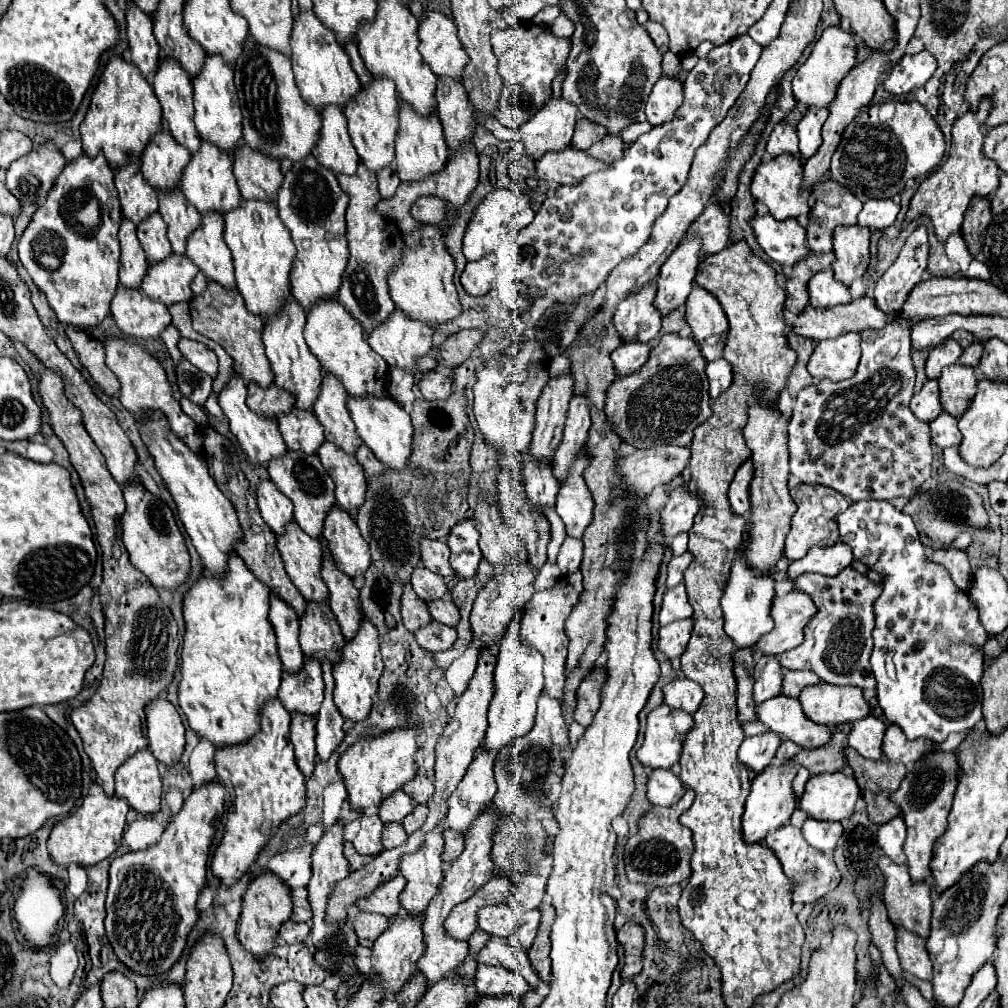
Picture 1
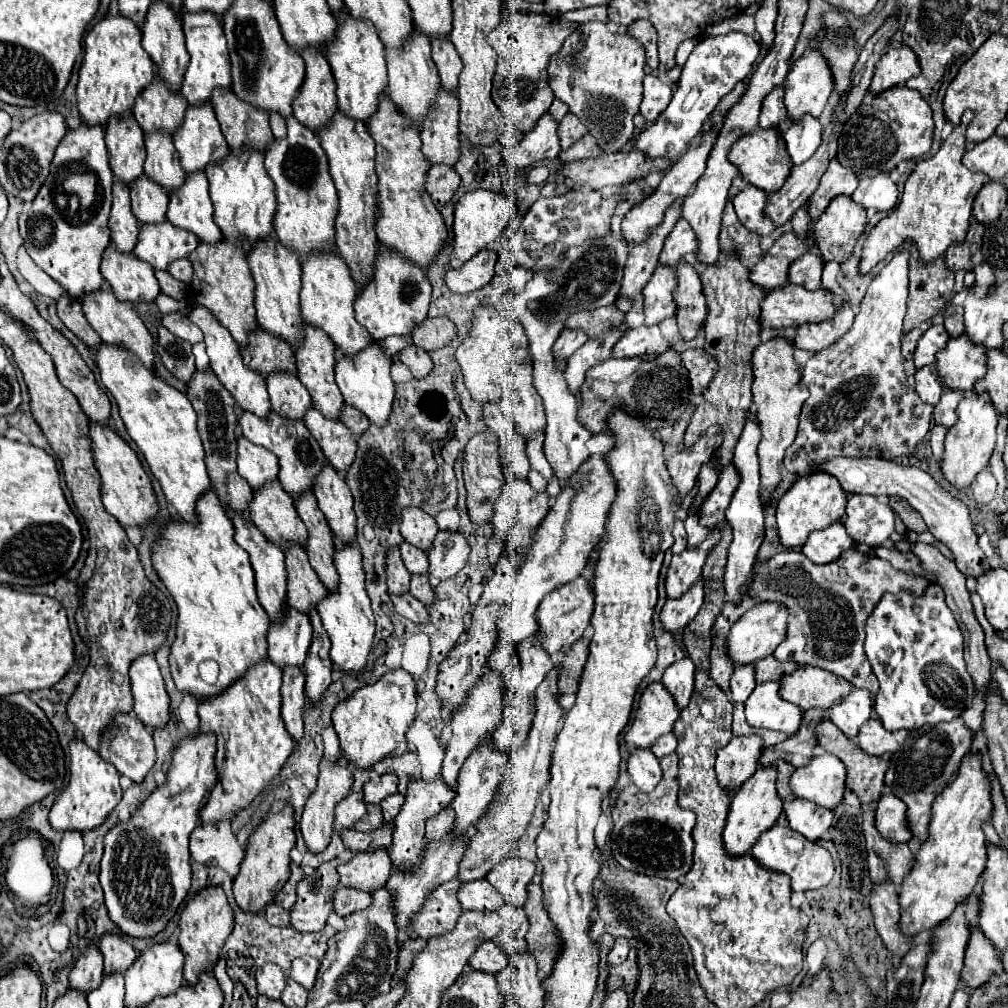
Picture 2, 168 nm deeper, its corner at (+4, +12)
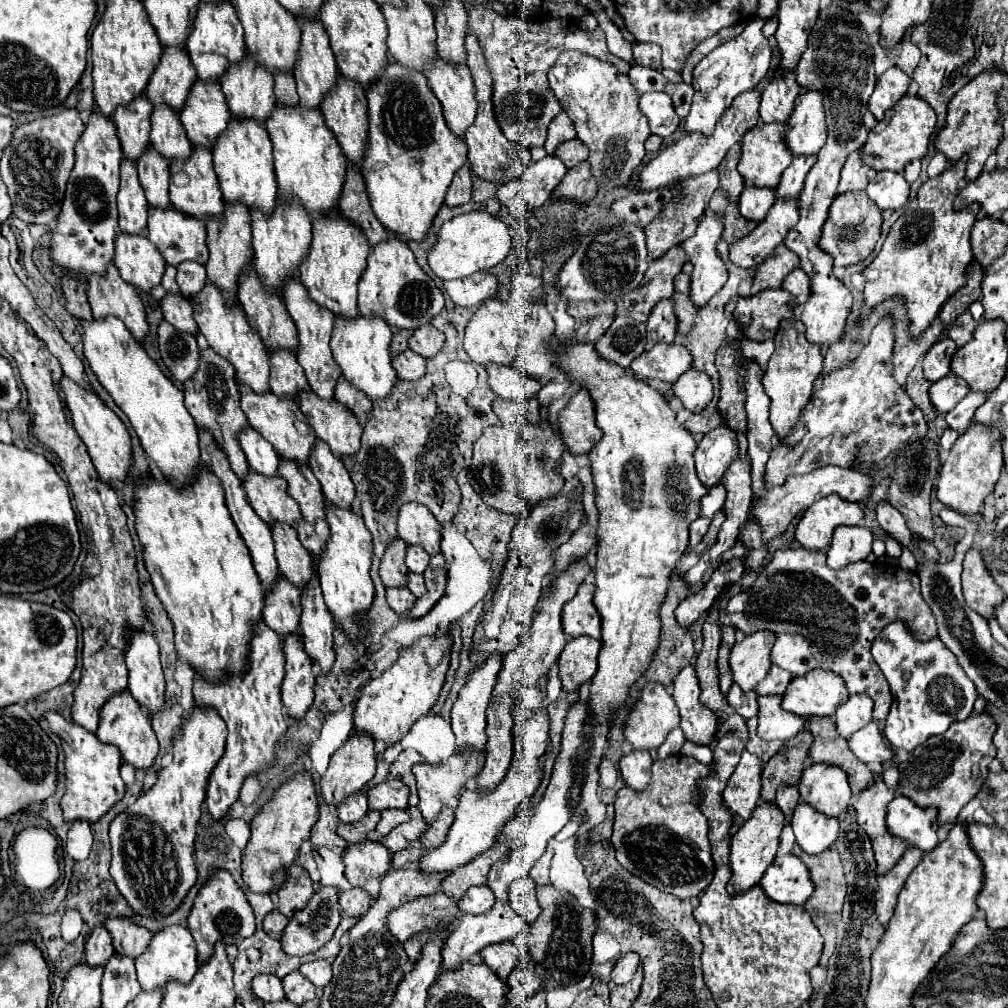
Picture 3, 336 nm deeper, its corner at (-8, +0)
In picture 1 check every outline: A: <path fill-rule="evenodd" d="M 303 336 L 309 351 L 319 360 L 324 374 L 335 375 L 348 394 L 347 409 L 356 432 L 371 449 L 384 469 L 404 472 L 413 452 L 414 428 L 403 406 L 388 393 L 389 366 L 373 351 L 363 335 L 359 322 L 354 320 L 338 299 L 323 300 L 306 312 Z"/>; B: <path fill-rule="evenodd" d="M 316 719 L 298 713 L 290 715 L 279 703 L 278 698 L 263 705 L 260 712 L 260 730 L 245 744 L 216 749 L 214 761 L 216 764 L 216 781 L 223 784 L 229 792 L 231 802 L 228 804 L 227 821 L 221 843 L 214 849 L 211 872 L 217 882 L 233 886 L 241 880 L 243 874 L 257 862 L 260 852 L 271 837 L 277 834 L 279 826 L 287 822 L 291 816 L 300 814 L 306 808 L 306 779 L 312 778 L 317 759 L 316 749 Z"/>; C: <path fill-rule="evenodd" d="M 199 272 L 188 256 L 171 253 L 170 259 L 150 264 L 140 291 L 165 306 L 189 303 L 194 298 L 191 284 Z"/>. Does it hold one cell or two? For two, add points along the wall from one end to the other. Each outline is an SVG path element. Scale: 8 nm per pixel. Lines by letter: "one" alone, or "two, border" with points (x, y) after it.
A: two, border (388, 393), (380, 397), (355, 398), (350, 395), (348, 396)
B: two, border (291, 715), (289, 738), (296, 765), (306, 778)
C: one

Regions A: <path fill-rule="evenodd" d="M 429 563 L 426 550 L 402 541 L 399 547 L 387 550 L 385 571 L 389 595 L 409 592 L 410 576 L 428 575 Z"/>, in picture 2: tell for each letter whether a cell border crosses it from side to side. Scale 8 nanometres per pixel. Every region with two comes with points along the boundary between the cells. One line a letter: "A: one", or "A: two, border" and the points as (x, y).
A: two, border (399, 547), (402, 562), (411, 573)

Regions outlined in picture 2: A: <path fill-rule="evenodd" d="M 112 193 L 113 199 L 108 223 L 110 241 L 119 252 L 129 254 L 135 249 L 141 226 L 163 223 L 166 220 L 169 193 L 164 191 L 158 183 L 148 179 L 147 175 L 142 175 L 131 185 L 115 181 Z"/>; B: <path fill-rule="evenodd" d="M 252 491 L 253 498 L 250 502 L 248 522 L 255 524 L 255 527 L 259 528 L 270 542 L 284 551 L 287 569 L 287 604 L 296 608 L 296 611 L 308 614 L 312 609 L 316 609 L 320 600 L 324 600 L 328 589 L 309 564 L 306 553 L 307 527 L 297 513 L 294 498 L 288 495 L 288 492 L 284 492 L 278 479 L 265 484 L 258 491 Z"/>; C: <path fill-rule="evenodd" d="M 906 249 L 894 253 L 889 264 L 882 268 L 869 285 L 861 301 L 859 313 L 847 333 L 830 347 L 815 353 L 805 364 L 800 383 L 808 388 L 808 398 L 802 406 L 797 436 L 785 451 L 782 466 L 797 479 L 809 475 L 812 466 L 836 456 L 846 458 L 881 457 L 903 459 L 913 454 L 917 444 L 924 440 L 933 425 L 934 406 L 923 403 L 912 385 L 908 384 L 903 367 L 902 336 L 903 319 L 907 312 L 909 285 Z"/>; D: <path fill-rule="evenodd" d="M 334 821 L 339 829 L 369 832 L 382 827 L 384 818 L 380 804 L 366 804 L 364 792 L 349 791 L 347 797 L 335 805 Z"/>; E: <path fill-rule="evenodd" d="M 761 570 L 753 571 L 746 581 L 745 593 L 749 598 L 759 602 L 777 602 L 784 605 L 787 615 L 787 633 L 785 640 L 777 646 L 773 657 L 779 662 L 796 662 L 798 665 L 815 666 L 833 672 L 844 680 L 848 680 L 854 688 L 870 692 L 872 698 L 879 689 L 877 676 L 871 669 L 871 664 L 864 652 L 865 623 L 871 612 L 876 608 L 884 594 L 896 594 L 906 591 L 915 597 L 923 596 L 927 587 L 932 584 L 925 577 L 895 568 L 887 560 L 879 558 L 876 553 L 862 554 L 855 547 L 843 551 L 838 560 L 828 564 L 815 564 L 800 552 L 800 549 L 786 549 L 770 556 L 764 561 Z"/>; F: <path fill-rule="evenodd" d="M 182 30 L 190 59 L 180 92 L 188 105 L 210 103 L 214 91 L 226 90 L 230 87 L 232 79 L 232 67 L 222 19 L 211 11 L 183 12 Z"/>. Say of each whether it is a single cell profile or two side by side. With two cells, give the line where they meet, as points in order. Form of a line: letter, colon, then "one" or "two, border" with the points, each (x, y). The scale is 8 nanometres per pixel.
A: two, border (130, 185), (129, 199), (131, 211), (141, 225)
B: two, border (305, 547), (301, 544), (290, 542), (285, 551)
C: one
D: two, border (366, 804), (365, 814), (353, 826), (354, 828)
E: one
F: one

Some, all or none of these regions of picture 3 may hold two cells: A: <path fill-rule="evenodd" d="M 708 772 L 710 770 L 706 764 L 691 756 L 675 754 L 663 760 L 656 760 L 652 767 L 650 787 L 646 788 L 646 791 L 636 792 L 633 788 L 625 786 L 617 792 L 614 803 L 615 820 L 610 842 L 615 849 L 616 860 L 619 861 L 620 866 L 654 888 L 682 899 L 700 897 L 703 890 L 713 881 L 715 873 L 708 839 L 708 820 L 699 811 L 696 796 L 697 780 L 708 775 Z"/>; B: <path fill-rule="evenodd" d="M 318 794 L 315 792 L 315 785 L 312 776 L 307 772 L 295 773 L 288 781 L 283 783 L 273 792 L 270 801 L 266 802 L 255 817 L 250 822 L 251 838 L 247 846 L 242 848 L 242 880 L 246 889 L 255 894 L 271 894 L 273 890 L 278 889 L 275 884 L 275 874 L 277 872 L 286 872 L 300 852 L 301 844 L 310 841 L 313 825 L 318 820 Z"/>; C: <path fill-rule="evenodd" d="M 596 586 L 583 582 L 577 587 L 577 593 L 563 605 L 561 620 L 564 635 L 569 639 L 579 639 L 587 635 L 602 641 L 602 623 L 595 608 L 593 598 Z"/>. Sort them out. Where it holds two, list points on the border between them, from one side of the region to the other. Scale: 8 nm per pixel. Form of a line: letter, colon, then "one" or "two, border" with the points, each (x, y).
A: one
B: one
C: one

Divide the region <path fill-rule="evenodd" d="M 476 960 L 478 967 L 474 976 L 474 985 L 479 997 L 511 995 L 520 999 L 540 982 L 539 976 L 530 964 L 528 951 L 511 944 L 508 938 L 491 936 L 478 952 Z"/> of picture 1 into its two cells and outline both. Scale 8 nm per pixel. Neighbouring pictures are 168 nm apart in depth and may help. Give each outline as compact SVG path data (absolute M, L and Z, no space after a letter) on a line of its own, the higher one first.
M491 936L487 944L478 952L476 956L478 965L498 965L523 976L528 985L536 987L540 982L539 976L531 966L528 951L518 948L509 942L508 938Z
M478 965L474 980L479 997L511 995L520 999L533 988L523 976L498 965Z

